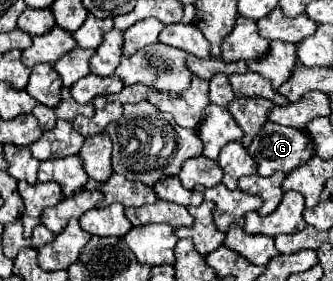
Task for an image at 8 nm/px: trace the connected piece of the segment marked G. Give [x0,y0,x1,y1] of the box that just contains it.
[248,121,314,177]

